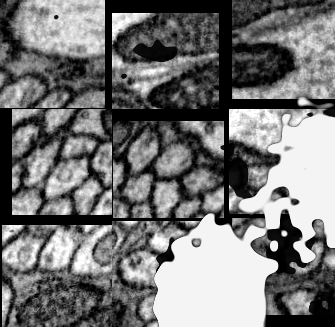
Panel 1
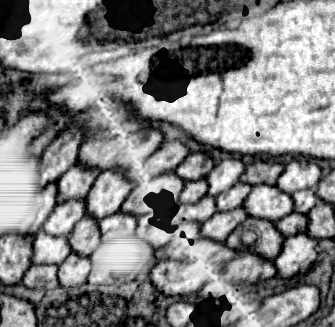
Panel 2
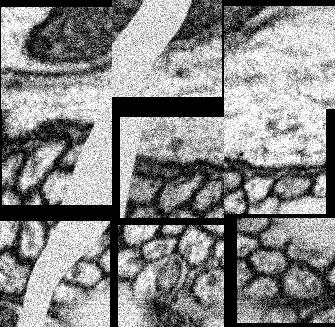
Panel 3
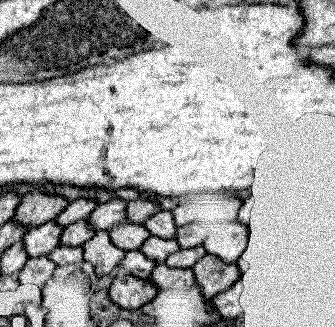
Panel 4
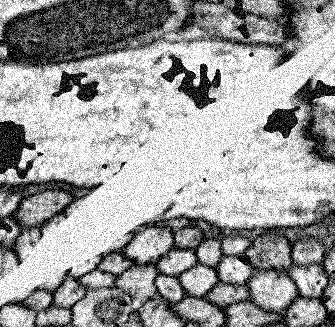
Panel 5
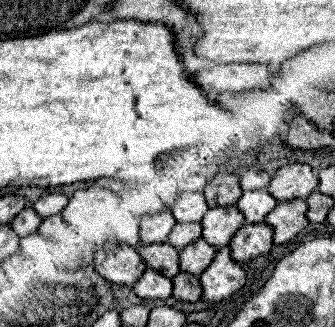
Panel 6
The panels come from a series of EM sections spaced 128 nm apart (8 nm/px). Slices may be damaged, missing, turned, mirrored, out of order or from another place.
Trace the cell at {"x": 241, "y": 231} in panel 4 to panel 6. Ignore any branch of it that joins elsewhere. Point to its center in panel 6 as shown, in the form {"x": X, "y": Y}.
{"x": 220, "y": 224}

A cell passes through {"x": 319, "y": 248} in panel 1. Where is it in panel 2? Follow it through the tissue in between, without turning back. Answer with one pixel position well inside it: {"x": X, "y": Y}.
{"x": 299, "y": 252}

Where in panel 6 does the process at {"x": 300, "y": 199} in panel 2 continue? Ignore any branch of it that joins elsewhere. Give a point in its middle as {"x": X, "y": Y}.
{"x": 256, "y": 204}

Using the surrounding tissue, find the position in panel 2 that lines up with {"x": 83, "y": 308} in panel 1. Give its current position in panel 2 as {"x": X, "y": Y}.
{"x": 115, "y": 308}

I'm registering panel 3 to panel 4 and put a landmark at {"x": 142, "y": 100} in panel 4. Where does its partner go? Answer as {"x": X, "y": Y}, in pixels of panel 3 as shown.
{"x": 211, "y": 82}

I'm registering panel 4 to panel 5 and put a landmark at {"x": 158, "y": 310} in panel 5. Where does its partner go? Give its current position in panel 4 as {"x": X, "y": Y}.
{"x": 116, "y": 290}

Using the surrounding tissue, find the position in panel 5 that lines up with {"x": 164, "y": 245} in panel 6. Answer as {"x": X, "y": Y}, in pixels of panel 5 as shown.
{"x": 193, "y": 306}

